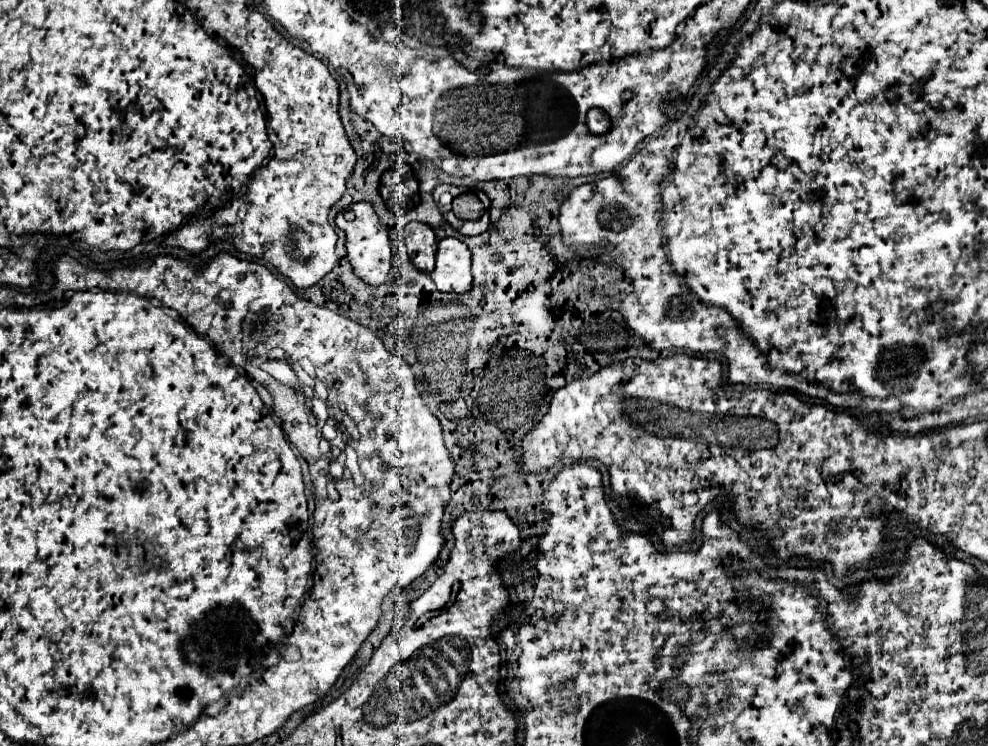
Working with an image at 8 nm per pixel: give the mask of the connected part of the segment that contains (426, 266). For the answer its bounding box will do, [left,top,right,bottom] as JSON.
[402,223,438,273]

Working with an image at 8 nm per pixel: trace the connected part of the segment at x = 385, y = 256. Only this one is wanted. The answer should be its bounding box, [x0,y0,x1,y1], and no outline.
[336,203,392,287]

